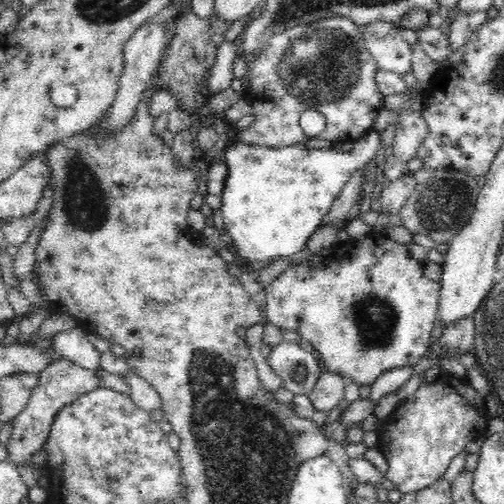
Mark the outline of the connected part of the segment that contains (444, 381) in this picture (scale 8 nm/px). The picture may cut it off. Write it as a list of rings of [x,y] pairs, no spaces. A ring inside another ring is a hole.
[[[445,374],[434,384],[421,384],[412,396],[399,403],[378,431],[378,448],[388,463],[385,477],[392,481],[396,491],[404,495],[416,493],[431,486],[436,480],[443,479],[452,458],[462,452],[468,442],[486,435],[490,420],[485,397],[471,387],[467,378],[460,379],[460,377]]]

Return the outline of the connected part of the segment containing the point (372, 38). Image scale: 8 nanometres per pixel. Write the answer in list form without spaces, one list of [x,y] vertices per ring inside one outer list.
[[[378,19],[360,29],[378,68],[401,75],[412,70],[412,49],[402,38],[399,25]]]

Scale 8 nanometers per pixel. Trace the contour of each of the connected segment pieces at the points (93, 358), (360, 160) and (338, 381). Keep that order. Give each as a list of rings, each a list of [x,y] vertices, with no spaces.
[[[76,327],[67,331],[61,331],[51,339],[54,362],[68,360],[84,368],[102,369],[100,367],[100,352],[88,341],[85,331]]]
[[[372,128],[360,135],[350,152],[336,152],[333,148],[305,148],[301,146],[248,146],[240,141],[228,150],[225,149],[225,164],[228,176],[225,178],[221,192],[222,206],[219,208],[223,216],[225,230],[235,244],[233,250],[239,260],[252,269],[261,270],[270,265],[274,256],[292,256],[305,249],[308,239],[322,225],[322,219],[337,196],[348,184],[349,178],[356,170],[365,169],[380,149],[380,135]]]
[[[330,371],[320,374],[315,388],[309,396],[316,411],[330,413],[344,398],[344,379]]]

